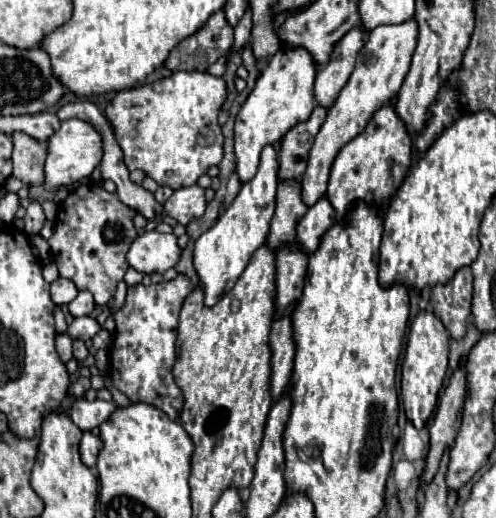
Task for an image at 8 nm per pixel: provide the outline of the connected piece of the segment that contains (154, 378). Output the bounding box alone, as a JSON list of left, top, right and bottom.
[110,275,192,419]

